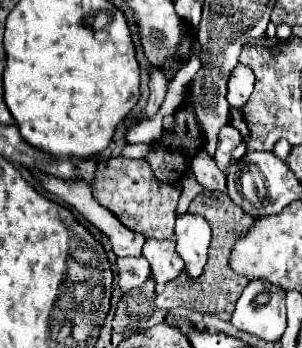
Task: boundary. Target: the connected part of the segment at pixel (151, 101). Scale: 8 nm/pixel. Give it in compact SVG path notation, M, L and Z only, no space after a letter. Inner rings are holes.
M152 69L150 71L150 97L148 97L148 105L146 105L146 115L152 117L158 113L164 97L166 97L166 77L162 73L162 69Z

